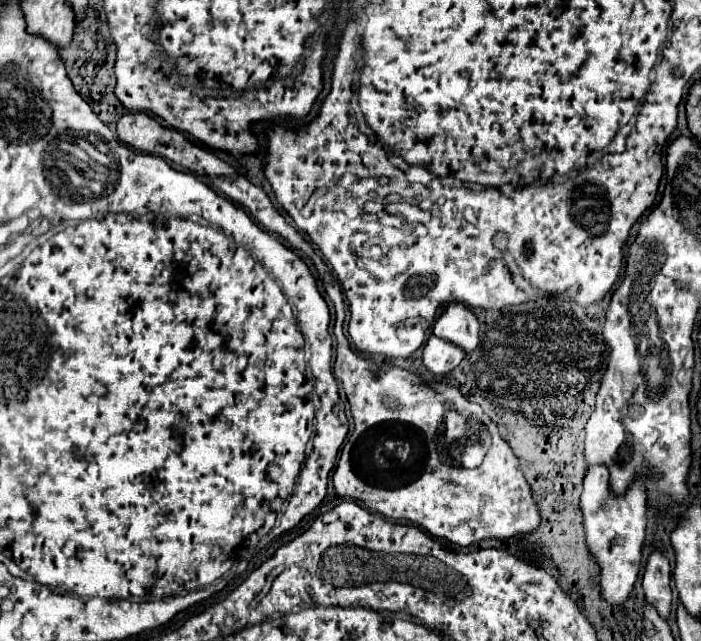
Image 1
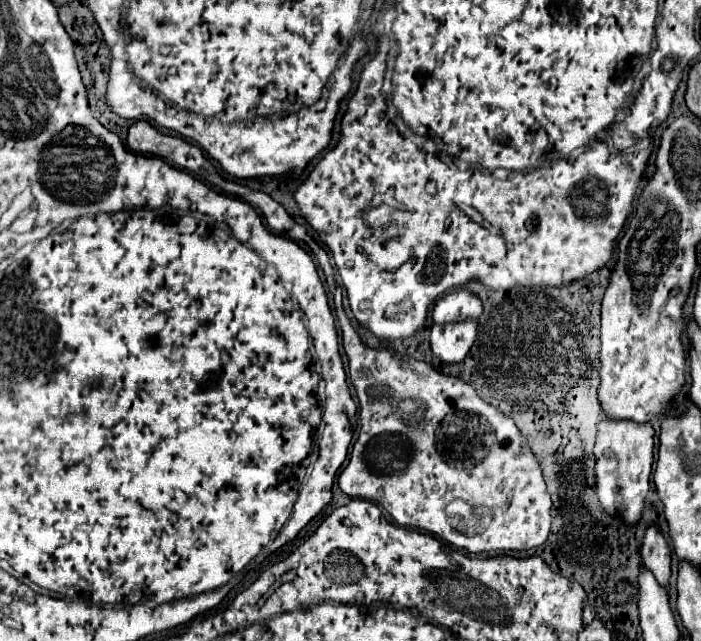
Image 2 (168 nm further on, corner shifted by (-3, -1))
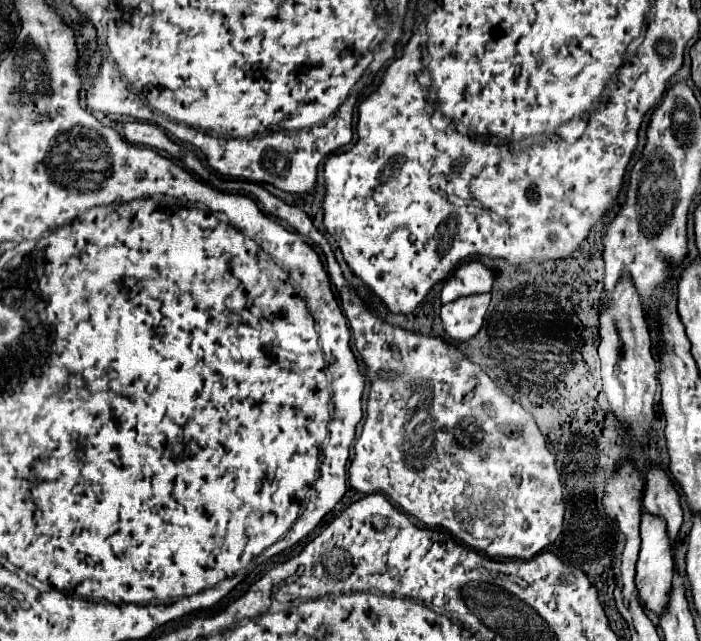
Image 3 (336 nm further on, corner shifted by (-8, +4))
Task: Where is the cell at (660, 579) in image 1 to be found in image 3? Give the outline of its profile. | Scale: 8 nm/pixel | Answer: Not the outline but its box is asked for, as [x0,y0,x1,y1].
[642,470,682,544]

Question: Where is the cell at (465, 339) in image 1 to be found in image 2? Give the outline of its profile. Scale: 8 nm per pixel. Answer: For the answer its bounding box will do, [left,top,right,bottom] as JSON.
[433,289,483,323]

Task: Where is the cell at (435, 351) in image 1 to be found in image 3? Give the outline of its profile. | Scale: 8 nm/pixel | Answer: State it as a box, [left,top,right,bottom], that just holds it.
[440,294,490,342]

